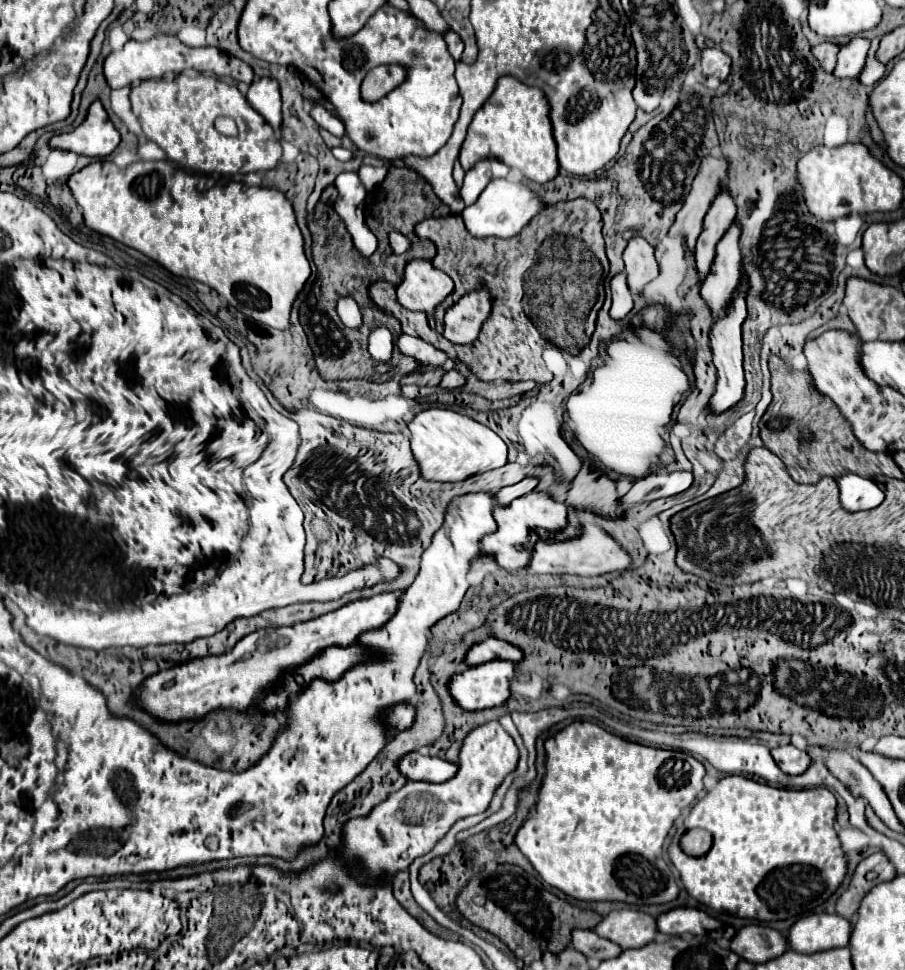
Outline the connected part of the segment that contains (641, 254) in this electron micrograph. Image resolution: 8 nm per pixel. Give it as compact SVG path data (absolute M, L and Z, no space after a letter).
M634 235L624 249L624 263L628 273L628 287L632 291L642 291L646 283L658 277L658 263L654 257L654 247L640 235Z

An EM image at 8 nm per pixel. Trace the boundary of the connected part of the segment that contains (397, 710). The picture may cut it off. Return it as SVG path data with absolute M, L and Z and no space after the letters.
M400 703L400 705L396 705L396 707L392 707L388 711L386 721L388 721L390 733L408 729L412 725L412 721L414 721L414 707L408 705L408 703Z

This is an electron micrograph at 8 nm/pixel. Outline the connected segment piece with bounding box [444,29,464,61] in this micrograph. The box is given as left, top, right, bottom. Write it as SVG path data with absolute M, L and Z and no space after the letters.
M446 29L444 39L446 39L446 45L448 45L448 49L450 49L452 57L458 61L458 59L460 59L460 55L462 55L462 51L464 51L464 43L462 43L460 35L452 33L452 29Z

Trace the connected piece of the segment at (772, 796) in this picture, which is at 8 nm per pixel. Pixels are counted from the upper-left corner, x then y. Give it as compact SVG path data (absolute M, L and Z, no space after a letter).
M728 775L720 779L704 799L696 801L682 827L704 827L712 831L712 849L704 857L688 857L682 853L676 833L668 845L668 857L678 869L680 881L688 895L714 911L728 911L736 917L758 921L802 917L822 905L838 889L846 875L846 857L838 843L834 823L836 799L826 787L792 791L756 783L742 775Z

